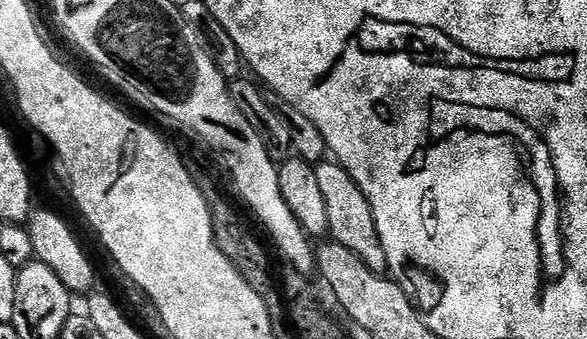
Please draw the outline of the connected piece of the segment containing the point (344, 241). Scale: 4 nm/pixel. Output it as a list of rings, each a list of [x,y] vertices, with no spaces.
[[[324,161],[315,168],[317,181],[321,184],[321,194],[325,196],[325,209],[329,212],[329,235],[332,240],[345,249],[357,253],[371,269],[380,273],[387,271],[385,249],[377,233],[377,221],[373,217],[371,203],[365,193],[353,181],[353,177],[338,161]]]

